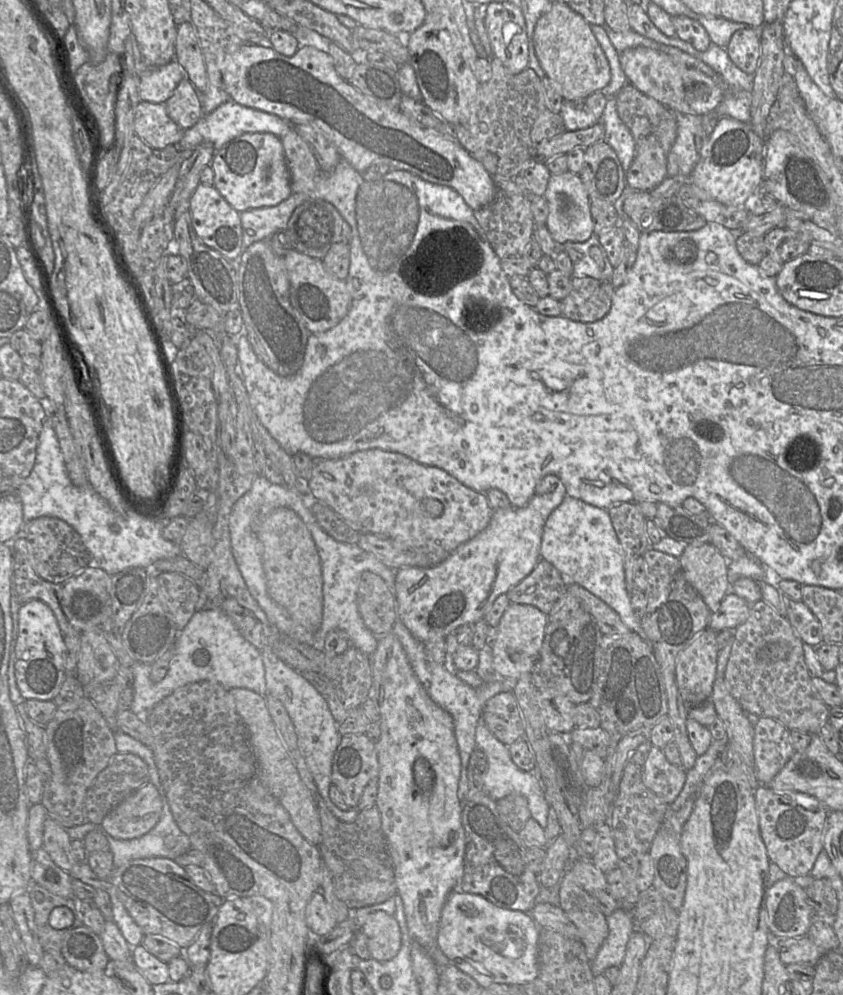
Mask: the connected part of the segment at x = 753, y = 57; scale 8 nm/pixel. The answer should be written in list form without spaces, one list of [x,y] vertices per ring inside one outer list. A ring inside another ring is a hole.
[[[746,27],[737,30],[725,49],[740,70],[755,74],[760,59],[760,35],[756,29]]]

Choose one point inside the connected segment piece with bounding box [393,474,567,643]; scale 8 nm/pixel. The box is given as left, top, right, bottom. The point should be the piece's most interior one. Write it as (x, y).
(433, 601)

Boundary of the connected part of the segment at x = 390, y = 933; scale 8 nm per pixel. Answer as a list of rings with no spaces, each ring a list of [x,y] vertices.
[[[384,911],[372,912],[367,915],[359,930],[367,938],[372,959],[391,960],[401,948],[401,930],[394,915],[389,915]]]

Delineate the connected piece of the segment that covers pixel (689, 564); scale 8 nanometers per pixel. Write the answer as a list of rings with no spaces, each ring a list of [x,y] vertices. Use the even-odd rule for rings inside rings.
[[[710,543],[688,545],[679,561],[687,581],[715,612],[730,592],[729,561]]]

